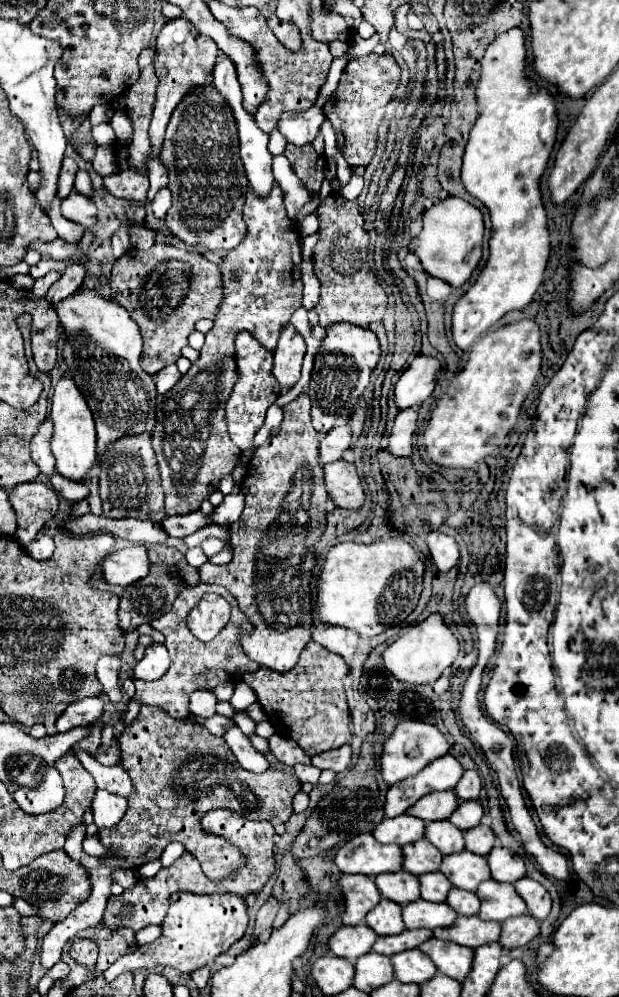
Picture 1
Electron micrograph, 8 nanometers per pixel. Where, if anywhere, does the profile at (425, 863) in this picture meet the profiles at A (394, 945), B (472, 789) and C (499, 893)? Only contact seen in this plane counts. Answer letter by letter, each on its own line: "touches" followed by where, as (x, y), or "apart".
A: apart
B: apart
C: apart

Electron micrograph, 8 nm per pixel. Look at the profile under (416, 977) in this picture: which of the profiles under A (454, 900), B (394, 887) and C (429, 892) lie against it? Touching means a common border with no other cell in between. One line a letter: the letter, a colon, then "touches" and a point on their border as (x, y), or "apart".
A: apart
B: apart
C: apart

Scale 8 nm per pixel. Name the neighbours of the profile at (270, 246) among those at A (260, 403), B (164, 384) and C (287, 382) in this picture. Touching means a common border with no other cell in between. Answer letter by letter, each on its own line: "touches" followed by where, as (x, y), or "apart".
A: touches (235, 381)
B: touches (171, 387)
C: touches (279, 336)

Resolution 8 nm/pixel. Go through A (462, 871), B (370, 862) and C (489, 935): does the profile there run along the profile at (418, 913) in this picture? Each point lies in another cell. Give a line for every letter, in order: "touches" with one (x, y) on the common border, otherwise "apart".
A: apart
B: apart
C: touches (446, 926)

